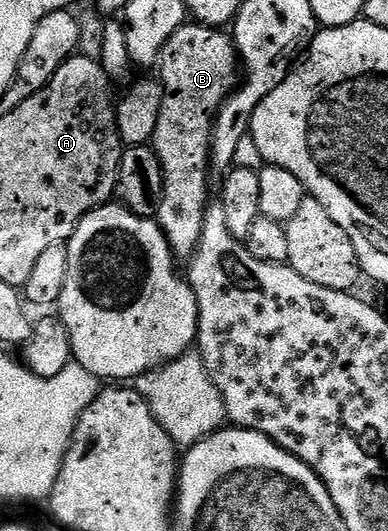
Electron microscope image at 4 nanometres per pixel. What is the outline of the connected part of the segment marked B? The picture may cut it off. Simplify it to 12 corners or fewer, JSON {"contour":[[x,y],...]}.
{"contour":[[185,22],[158,61],[150,147],[173,257],[202,238],[216,113],[242,76],[227,31]]}

